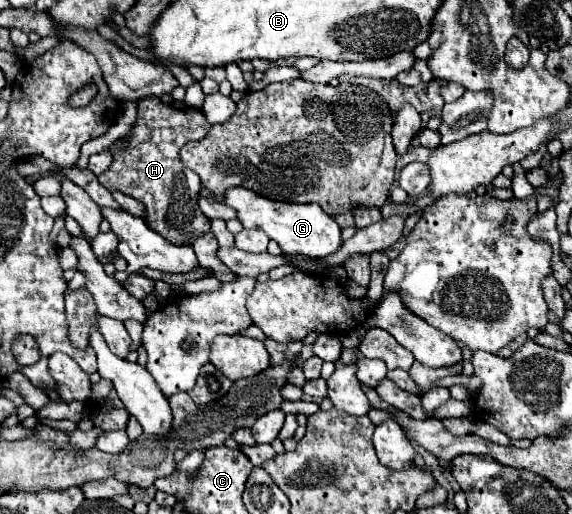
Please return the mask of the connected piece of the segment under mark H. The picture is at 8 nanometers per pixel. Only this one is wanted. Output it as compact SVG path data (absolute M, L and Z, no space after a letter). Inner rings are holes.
M145 97L139 101L139 115L137 115L135 127L131 131L131 137L125 137L129 147L125 151L109 149L113 153L113 165L105 173L101 173L97 179L109 191L123 191L125 195L139 199L147 207L147 217L145 217L147 225L153 231L157 231L161 237L165 237L167 241L171 241L175 245L191 245L199 235L203 235L211 227L211 221L201 213L201 209L197 205L201 181L199 181L197 173L193 173L181 165L179 149L189 141L203 139L209 129L211 129L211 123L205 119L205 115L199 109L193 109L193 107L175 109L171 105L162 103L158 97Z

